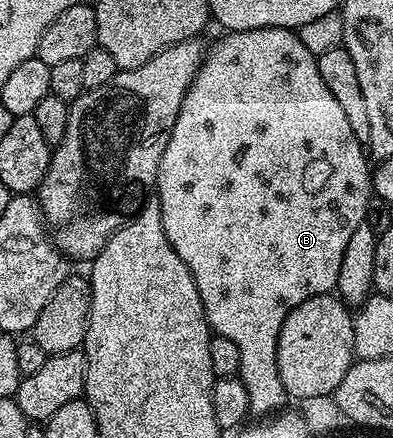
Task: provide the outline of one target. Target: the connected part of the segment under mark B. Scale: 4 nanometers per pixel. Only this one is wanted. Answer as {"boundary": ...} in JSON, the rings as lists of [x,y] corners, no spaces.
{"boundary":[[[261,28],[226,32],[223,37],[223,40],[215,42],[211,52],[209,49],[205,53],[202,65],[194,75],[194,81],[188,86],[184,100],[180,102],[180,114],[172,126],[168,146],[164,146],[164,154],[160,158],[156,199],[162,211],[164,234],[176,254],[180,254],[196,282],[196,290],[200,294],[200,302],[204,306],[211,333],[232,338],[232,342],[236,342],[236,347],[240,350],[240,370],[237,377],[248,390],[251,413],[255,417],[266,418],[283,411],[288,403],[284,382],[280,382],[280,366],[276,362],[276,350],[284,318],[288,318],[290,311],[300,306],[300,302],[304,302],[309,296],[325,296],[337,289],[340,258],[344,258],[348,238],[352,238],[356,226],[367,223],[368,220],[366,211],[370,208],[370,200],[372,201],[372,164],[369,164],[371,161],[363,141],[358,140],[356,134],[352,134],[352,126],[344,115],[344,109],[329,92],[328,86],[324,86],[324,78],[320,78],[318,58],[312,54],[312,50],[308,50],[308,46],[304,46],[304,42],[300,42],[297,31],[289,28]]]}

